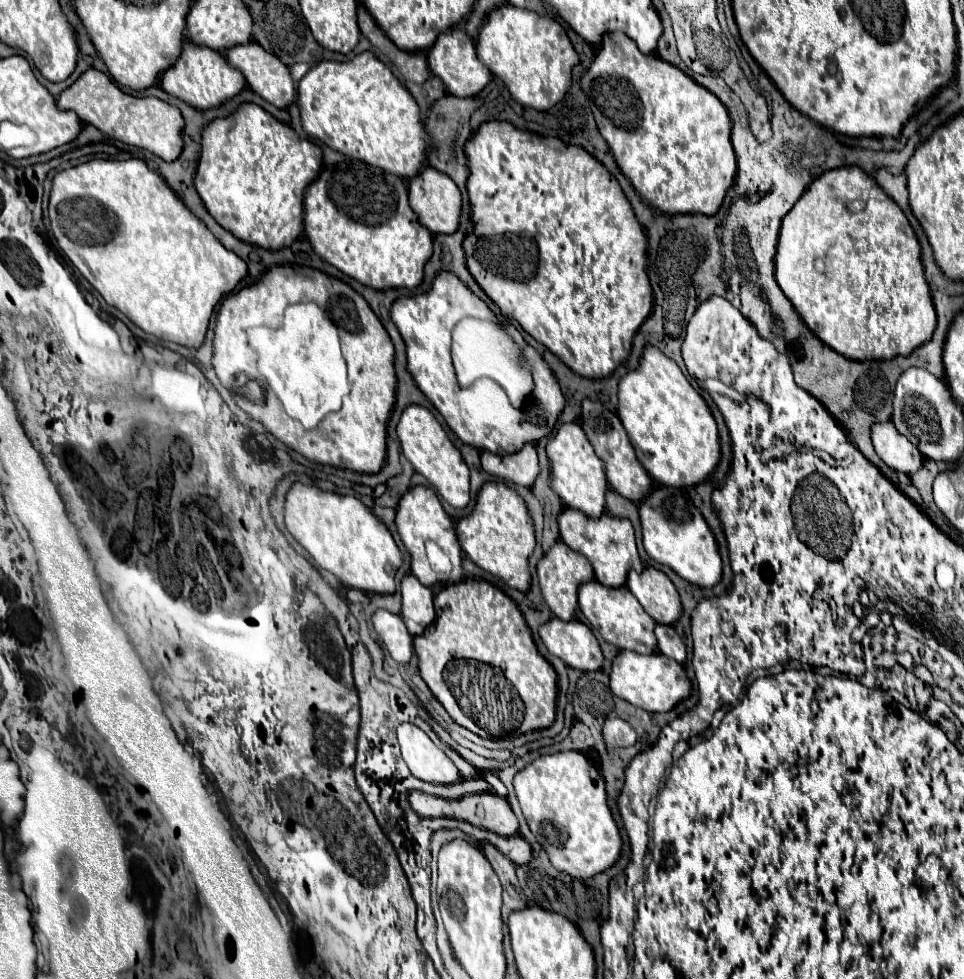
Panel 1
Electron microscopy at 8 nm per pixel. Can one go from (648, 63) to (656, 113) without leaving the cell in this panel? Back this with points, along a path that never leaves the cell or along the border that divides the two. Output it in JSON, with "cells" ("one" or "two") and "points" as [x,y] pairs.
{"cells":"one","points":[[657,113]]}

